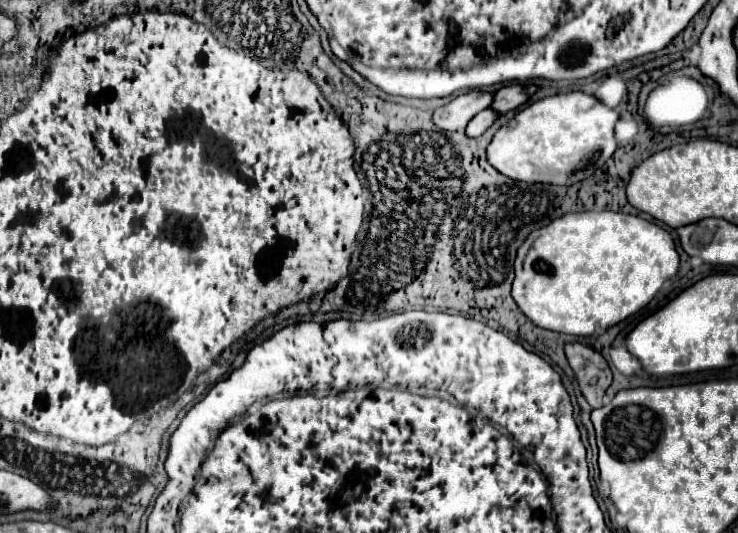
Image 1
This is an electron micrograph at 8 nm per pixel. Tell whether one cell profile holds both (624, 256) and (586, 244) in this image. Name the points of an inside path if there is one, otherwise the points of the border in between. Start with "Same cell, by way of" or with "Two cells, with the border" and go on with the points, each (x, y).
Same cell, by way of (620, 249)

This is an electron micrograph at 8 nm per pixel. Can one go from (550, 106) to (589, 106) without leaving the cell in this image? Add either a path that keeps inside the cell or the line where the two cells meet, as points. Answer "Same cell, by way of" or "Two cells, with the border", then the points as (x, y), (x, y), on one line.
Same cell, by way of (570, 104)

